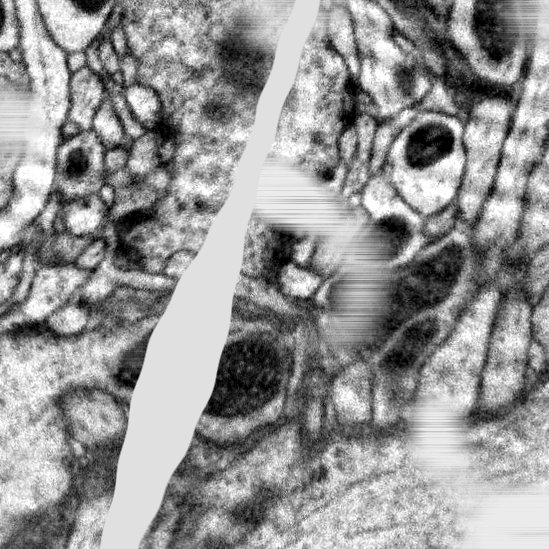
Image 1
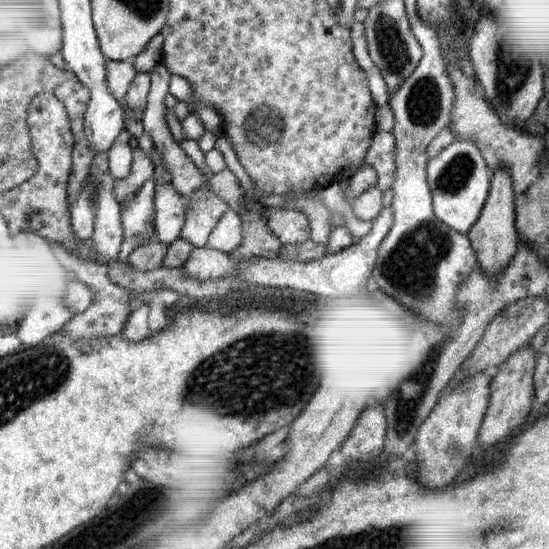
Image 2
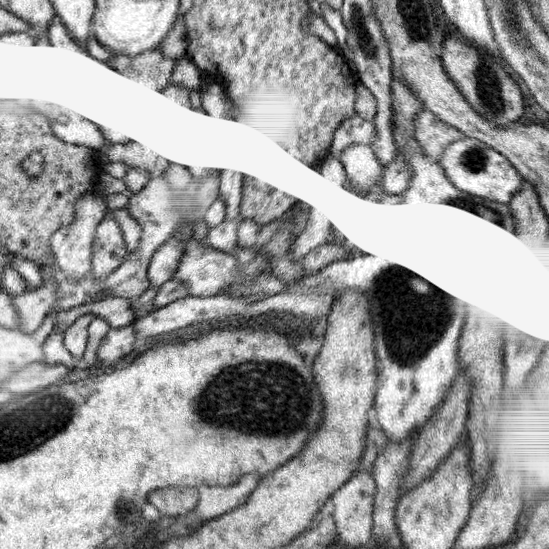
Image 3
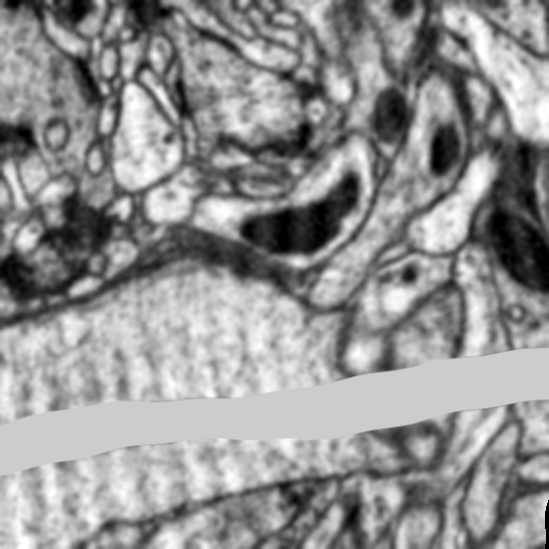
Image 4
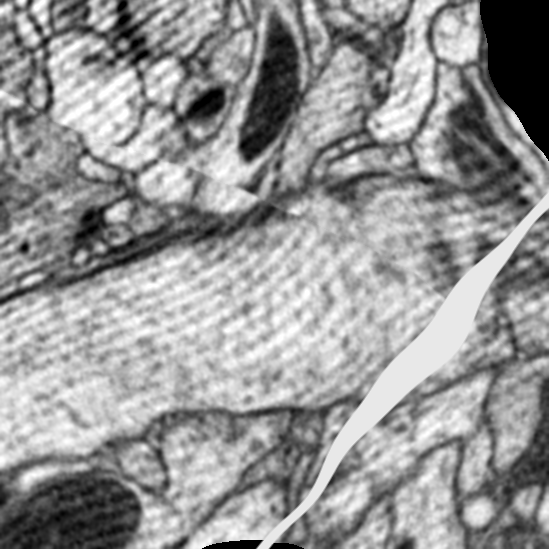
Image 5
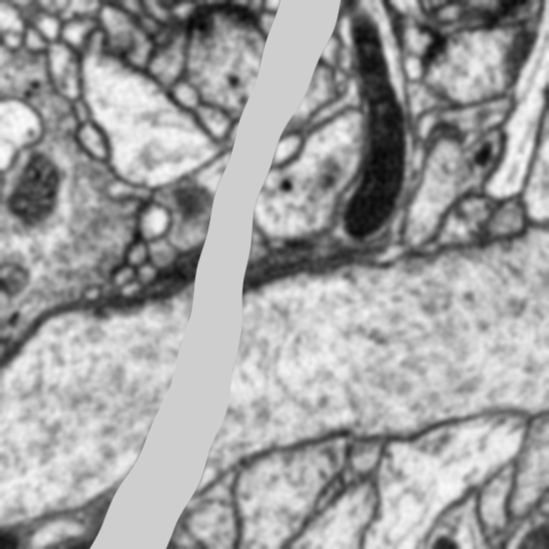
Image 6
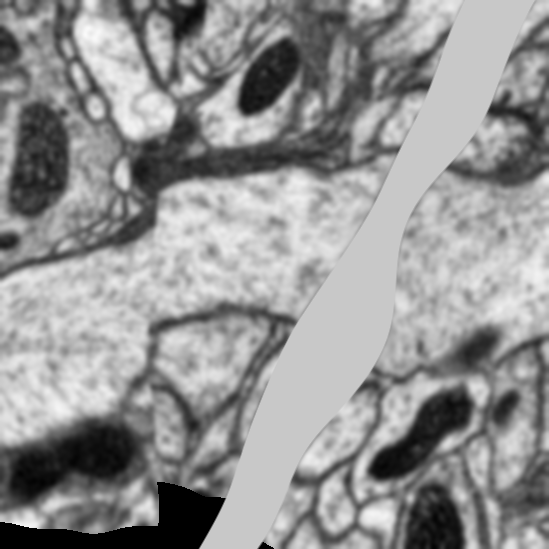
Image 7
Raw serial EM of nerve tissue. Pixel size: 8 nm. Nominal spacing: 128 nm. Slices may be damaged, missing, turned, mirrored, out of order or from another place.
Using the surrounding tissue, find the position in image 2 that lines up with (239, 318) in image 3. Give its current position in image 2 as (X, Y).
(266, 280)

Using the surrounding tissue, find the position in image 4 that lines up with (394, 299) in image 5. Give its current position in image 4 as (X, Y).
(386, 357)

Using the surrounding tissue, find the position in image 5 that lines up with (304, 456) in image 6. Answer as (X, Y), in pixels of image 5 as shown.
(238, 421)

